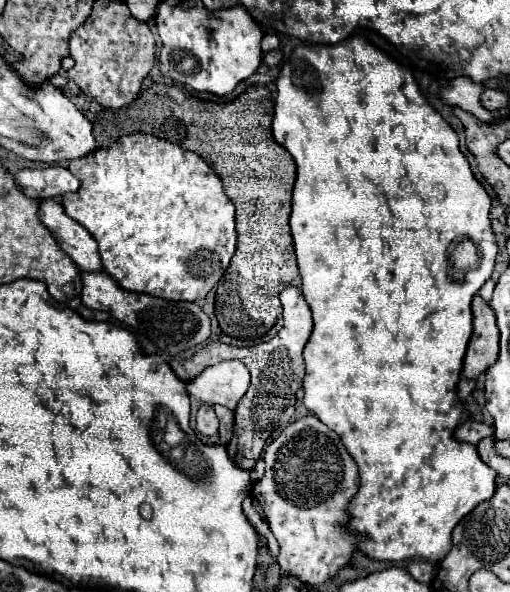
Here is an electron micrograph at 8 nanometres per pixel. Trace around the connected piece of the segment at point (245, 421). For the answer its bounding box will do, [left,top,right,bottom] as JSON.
[170,285,314,469]

